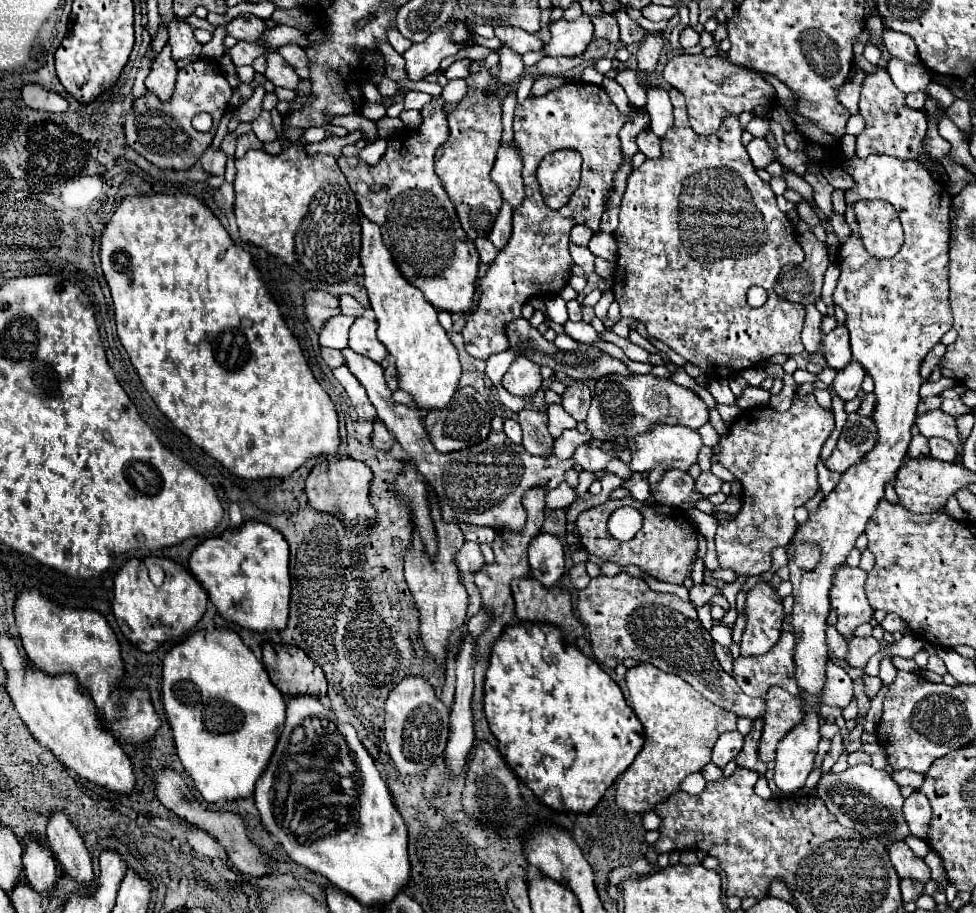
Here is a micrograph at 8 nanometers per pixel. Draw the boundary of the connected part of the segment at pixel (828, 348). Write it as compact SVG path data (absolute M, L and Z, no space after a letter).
M838 325L834 331L822 337L822 351L832 369L844 369L852 361L850 337L846 325Z

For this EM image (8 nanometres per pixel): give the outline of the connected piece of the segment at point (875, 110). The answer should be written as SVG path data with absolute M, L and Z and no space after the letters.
M876 65L874 73L868 73L862 83L860 93L860 115L866 121L864 131L856 137L856 155L866 159L868 155L890 155L898 159L914 159L926 155L922 149L922 139L926 135L928 123L924 111L914 111L906 105L904 93L892 83L886 69Z

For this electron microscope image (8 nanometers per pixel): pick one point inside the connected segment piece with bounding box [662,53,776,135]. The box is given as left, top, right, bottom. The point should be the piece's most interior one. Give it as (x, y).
(714, 88)

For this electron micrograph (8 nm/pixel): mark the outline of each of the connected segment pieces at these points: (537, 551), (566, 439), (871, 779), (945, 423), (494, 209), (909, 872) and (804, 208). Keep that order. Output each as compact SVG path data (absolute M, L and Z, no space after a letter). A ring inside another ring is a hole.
M540 533L528 549L528 559L532 567L532 577L536 581L546 585L548 589L560 581L564 573L564 549L556 537ZM542 567L546 567L546 571L542 571Z
M566 429L558 439L554 441L554 454L560 460L568 459L581 443L594 440L588 431L584 434L578 433L576 429Z
M856 765L848 767L844 773L828 773L818 781L818 797L826 803L828 811L838 819L842 827L850 827L858 831L862 837L874 837L886 847L906 841L910 829L906 825L898 785L886 771L878 771L872 765Z
M940 409L920 415L916 419L916 425L924 437L928 437L928 439L930 437L944 437L950 443L954 443L956 447L960 447L960 433L956 427L956 419L942 413Z
M482 69L480 73L470 73L466 81L470 81L470 93L466 93L466 97L448 113L450 137L436 155L436 175L440 177L442 187L454 203L462 229L470 239L478 239L490 235L502 207L498 187L490 181L490 169L500 149L502 109L498 95L488 95L490 91L496 93L494 77L488 69Z
M894 845L894 849L888 849L888 853L900 879L914 879L922 883L930 879L928 865L924 863L924 859L916 857L908 845Z
M804 199L796 205L796 211L798 211L798 215L800 215L800 219L802 219L804 223L808 223L808 225L818 225L818 223L820 223L820 221L818 221L818 215L812 211L810 203L804 201Z

